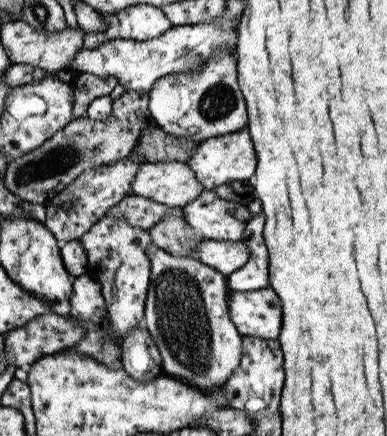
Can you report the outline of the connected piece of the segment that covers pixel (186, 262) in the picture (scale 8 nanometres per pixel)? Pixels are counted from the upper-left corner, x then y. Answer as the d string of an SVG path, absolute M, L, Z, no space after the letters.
M150 243L145 248L150 259L150 286L145 303L143 326L150 333L162 356L163 374L177 378L180 382L212 393L223 388L235 373L241 361L243 335L238 332L228 314L228 276L200 263L194 257L172 256L169 252Z

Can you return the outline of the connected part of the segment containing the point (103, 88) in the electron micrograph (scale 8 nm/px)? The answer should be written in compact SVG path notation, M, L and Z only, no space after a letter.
M77 73L69 82L74 95L73 118L84 116L88 105L94 99L108 96L118 84L118 79L112 76L102 78L93 74Z

